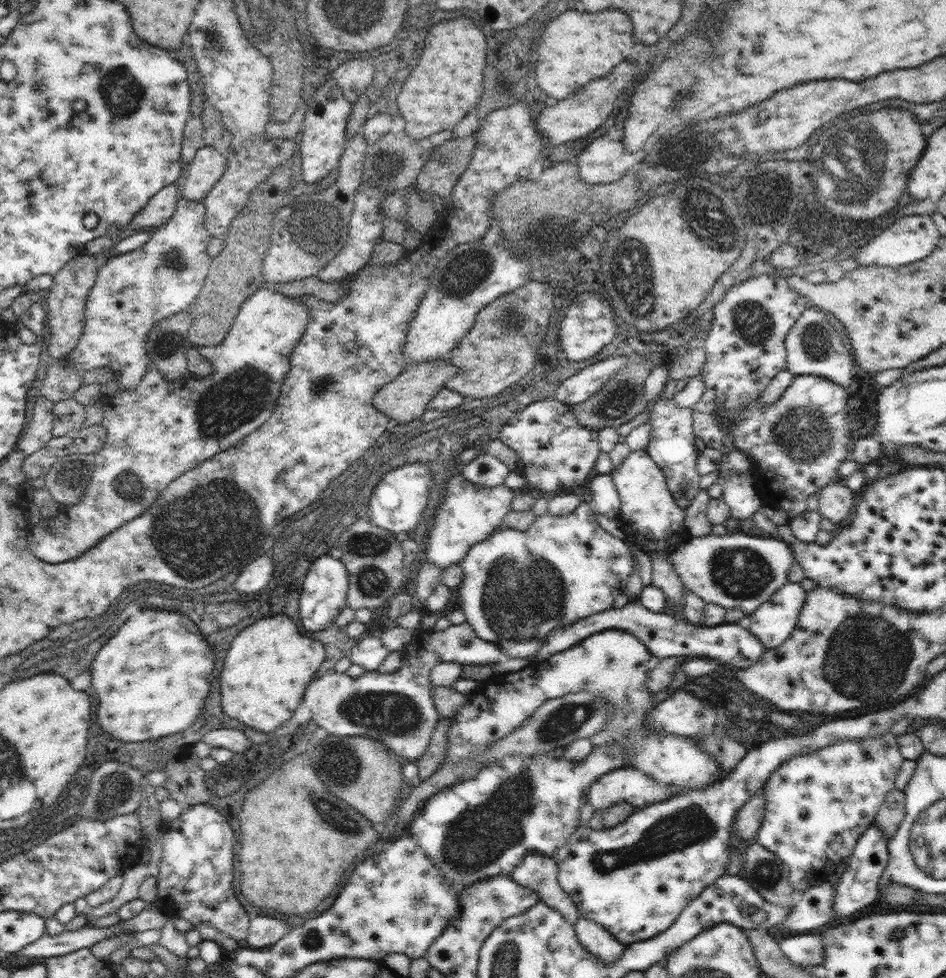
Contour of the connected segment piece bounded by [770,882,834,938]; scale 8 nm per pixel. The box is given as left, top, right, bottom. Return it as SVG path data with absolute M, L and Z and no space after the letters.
M820 882L820 884L806 889L802 894L802 900L790 909L790 915L782 925L778 925L770 933L781 938L805 930L821 928L829 924L834 917L834 884Z

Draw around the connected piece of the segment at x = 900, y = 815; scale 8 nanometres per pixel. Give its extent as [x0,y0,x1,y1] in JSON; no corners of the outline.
[873,787,905,841]

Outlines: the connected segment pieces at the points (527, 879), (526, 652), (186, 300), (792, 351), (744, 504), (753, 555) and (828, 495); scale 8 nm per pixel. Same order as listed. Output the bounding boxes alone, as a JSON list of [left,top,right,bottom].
[[511,854,580,926],[458,501,634,658],[69,197,211,389],[785,305,858,388],[721,474,763,520],[668,533,795,616],[819,480,858,527]]

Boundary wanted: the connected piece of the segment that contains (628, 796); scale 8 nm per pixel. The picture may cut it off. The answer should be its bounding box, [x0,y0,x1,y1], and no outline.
[586,766,670,810]

